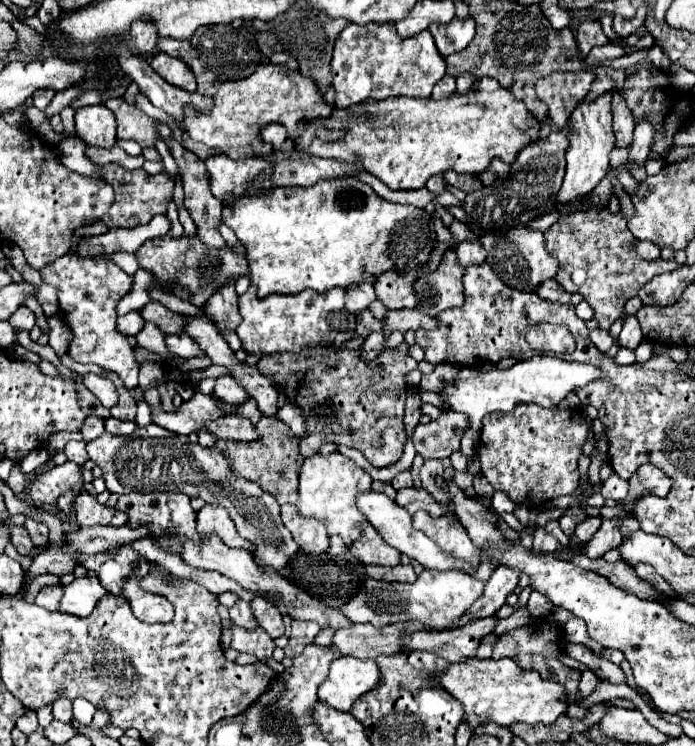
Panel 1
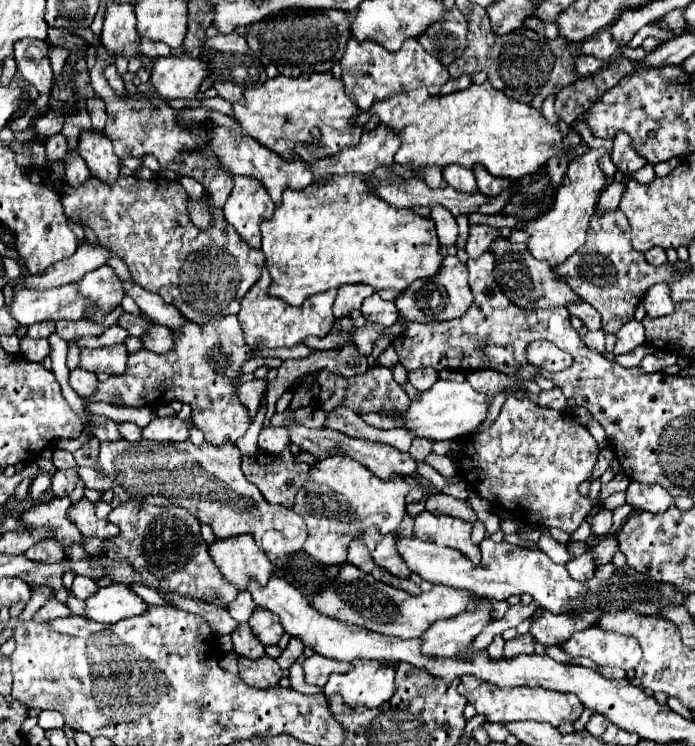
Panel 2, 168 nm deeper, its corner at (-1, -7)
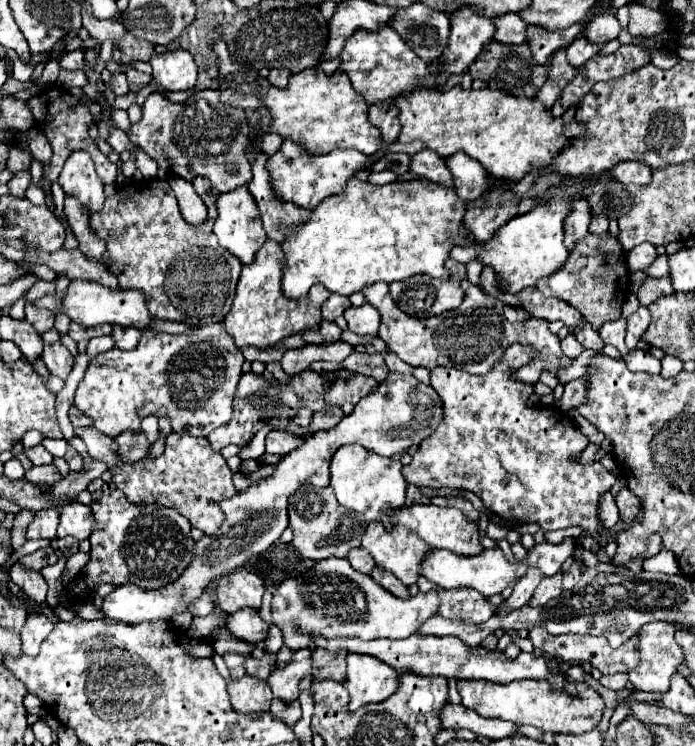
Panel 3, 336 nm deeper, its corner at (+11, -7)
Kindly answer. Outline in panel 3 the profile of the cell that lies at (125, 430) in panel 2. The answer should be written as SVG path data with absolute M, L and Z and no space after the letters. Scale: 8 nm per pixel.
M224 324L202 326L188 334L164 334L144 330L138 348L130 352L112 348L90 360L86 376L78 384L74 406L82 414L92 418L94 426L110 438L116 438L126 430L140 432L140 422L146 416L168 416L172 432L208 436L212 430L228 424L228 420L232 418L232 400L242 376L242 364L244 356L240 354L232 336L224 330Z

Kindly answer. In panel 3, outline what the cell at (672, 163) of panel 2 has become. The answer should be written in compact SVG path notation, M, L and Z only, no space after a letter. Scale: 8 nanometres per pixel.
M622 162L616 164L610 174L622 182L622 184L638 184L638 186L648 186L652 182L652 170L648 168L648 164L640 164L640 162Z

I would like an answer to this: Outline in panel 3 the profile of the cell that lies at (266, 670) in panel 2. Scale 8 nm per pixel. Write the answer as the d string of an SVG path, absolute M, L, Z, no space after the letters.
M244 676L242 680L236 680L228 686L230 702L236 708L236 712L244 714L260 714L268 712L272 704L272 690L264 680Z

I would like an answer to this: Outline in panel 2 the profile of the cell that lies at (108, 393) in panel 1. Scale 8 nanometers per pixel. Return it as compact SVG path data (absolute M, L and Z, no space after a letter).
M76 368L70 372L70 386L74 388L74 392L80 398L92 398L96 396L96 388L98 388L98 378L92 372L84 372L82 368Z

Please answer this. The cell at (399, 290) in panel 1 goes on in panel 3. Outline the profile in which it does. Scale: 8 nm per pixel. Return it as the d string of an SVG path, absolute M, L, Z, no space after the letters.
M362 304L358 308L348 308L344 312L344 318L348 322L348 328L360 336L376 336L378 334L378 326L380 326L380 314L376 312L376 308L372 308L370 304Z

